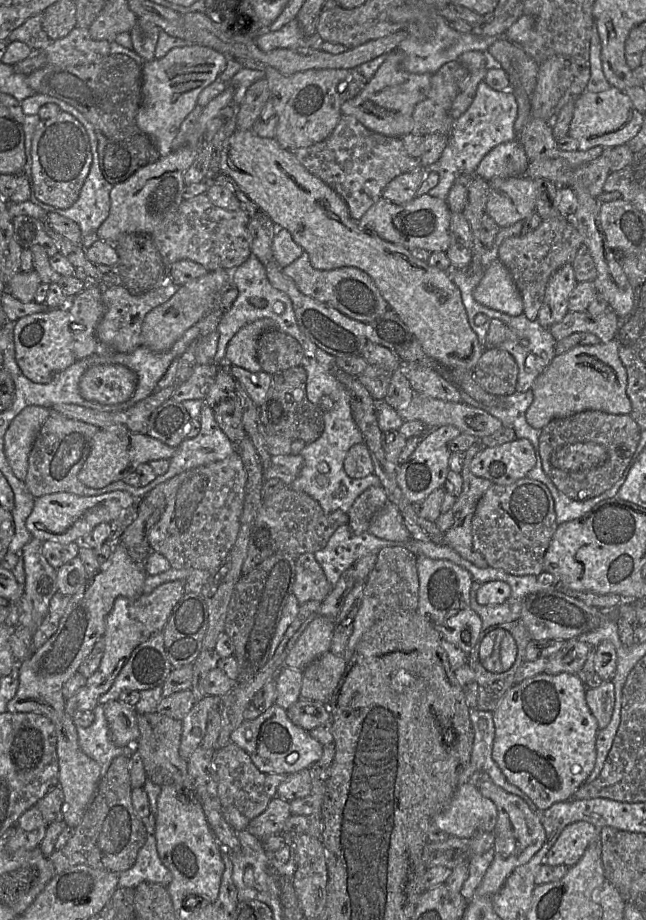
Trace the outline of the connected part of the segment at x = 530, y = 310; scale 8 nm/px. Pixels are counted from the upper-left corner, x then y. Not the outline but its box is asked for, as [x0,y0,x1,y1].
[498,217,582,321]

